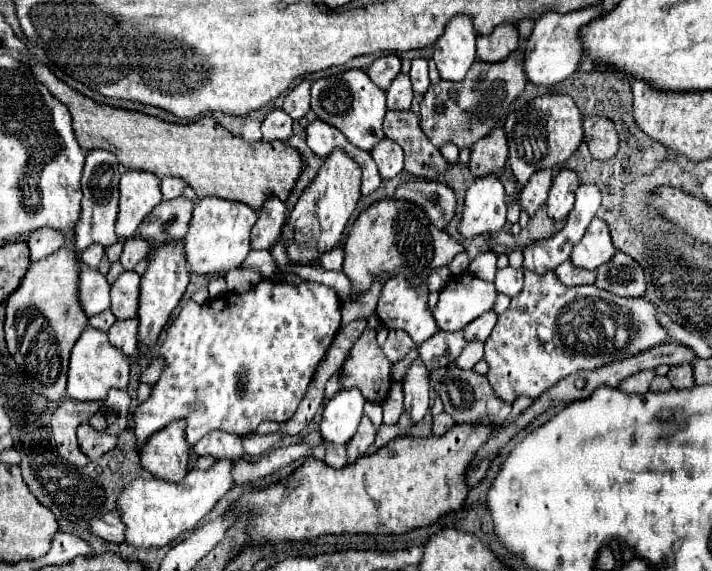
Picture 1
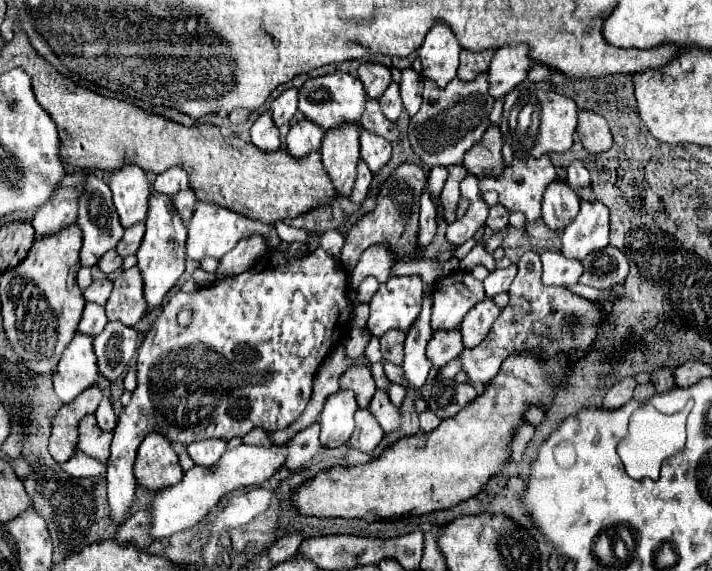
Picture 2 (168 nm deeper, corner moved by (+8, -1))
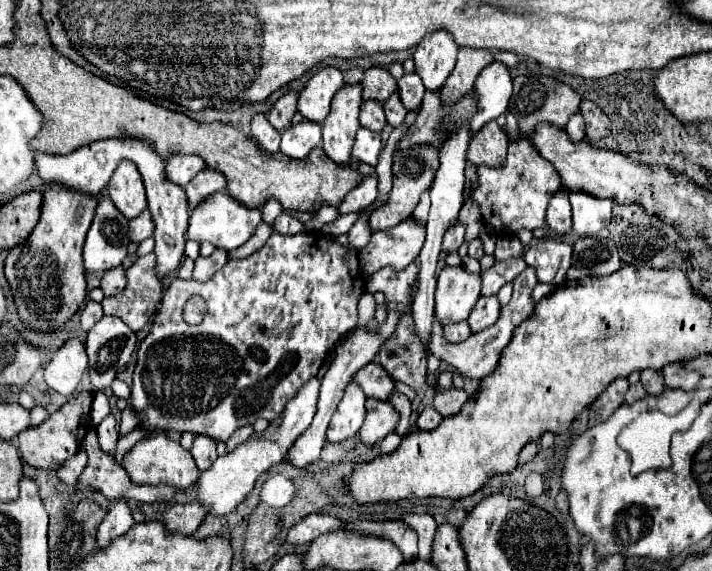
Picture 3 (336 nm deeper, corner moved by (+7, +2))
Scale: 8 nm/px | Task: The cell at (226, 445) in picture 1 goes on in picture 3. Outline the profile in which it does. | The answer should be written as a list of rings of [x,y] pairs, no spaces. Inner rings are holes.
[[[195,435],[191,453],[195,457],[195,463],[201,471],[209,469],[213,465],[213,461],[217,459],[217,441],[209,435]]]

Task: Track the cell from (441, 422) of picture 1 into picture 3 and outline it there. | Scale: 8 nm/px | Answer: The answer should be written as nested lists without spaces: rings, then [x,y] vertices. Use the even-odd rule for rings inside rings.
[[[425,407],[423,411],[421,411],[421,415],[417,417],[417,429],[421,429],[421,431],[431,431],[431,429],[435,429],[439,423],[441,423],[441,415],[435,411],[435,407]]]

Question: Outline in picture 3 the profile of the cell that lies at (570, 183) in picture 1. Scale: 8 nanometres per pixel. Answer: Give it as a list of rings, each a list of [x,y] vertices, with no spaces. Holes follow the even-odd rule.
[[[559,191],[555,197],[551,197],[547,209],[547,225],[559,235],[571,231],[571,203],[567,199],[567,191]]]

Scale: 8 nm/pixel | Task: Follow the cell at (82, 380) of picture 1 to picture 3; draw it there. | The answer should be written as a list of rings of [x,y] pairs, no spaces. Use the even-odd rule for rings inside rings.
[[[69,339],[63,347],[55,351],[53,359],[45,365],[43,379],[49,389],[69,397],[73,395],[85,371],[87,371],[85,345],[79,339]]]

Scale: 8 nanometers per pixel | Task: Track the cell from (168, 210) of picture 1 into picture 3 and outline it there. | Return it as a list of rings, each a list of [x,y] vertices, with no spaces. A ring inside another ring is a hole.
[[[205,167],[185,187],[187,199],[189,199],[189,209],[195,209],[203,199],[207,199],[209,195],[213,195],[225,187],[227,187],[227,179],[223,177],[223,173]]]

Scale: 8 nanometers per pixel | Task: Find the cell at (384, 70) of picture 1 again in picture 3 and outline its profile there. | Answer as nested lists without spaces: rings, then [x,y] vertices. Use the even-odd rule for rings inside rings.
[[[369,67],[363,73],[363,99],[373,99],[373,101],[387,101],[395,91],[397,91],[397,81],[385,67]]]

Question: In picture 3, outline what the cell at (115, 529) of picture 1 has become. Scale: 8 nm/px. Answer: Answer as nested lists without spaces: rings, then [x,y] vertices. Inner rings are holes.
[[[175,503],[171,505],[171,509],[167,509],[161,515],[161,521],[167,525],[169,531],[183,531],[185,535],[193,535],[197,531],[197,527],[203,523],[207,515],[207,509],[199,503]]]

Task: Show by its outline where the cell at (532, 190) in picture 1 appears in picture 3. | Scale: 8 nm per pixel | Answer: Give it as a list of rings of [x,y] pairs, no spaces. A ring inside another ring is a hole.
[[[527,139],[511,141],[507,149],[507,161],[501,167],[477,167],[479,185],[473,193],[473,203],[479,205],[479,213],[487,225],[497,231],[499,235],[515,235],[521,229],[537,229],[545,227],[545,211],[549,199],[563,189],[561,177],[557,169],[547,163]]]

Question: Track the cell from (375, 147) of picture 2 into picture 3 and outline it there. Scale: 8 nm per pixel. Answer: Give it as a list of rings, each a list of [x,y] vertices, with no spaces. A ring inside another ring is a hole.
[[[359,129],[357,137],[355,137],[355,145],[353,145],[353,157],[361,163],[367,163],[371,167],[377,165],[379,153],[381,153],[383,145],[381,145],[381,135],[371,131],[371,129]]]

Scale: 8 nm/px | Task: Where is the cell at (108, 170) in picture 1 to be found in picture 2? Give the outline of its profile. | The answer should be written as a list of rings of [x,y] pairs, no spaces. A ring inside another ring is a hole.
[[[90,174],[84,180],[84,192],[82,192],[80,200],[78,200],[78,220],[76,220],[76,226],[82,230],[82,240],[84,240],[82,250],[80,250],[82,266],[94,266],[108,250],[116,248],[118,240],[124,234],[124,228],[120,226],[116,208],[112,204],[112,192],[110,192],[108,184],[100,176],[96,176],[96,174]]]

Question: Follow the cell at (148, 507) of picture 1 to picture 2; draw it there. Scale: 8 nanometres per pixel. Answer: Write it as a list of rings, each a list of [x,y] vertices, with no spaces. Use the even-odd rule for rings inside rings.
[[[242,444],[234,450],[224,452],[222,458],[210,468],[194,466],[192,470],[188,470],[184,474],[182,482],[178,482],[176,486],[158,490],[152,496],[152,500],[148,504],[152,540],[162,540],[180,530],[188,530],[188,528],[196,526],[218,504],[218,500],[222,496],[226,496],[228,492],[234,492],[238,488],[260,486],[262,482],[272,478],[276,470],[282,468],[282,462],[284,462],[284,452],[280,450],[280,446],[260,448],[260,446]]]

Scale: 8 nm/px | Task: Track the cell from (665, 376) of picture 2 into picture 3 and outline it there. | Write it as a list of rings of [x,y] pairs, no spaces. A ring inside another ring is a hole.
[[[645,369],[645,371],[641,371],[641,377],[639,377],[639,381],[641,381],[641,385],[645,387],[645,391],[647,391],[649,395],[661,395],[661,393],[663,393],[663,389],[665,389],[661,371]]]

